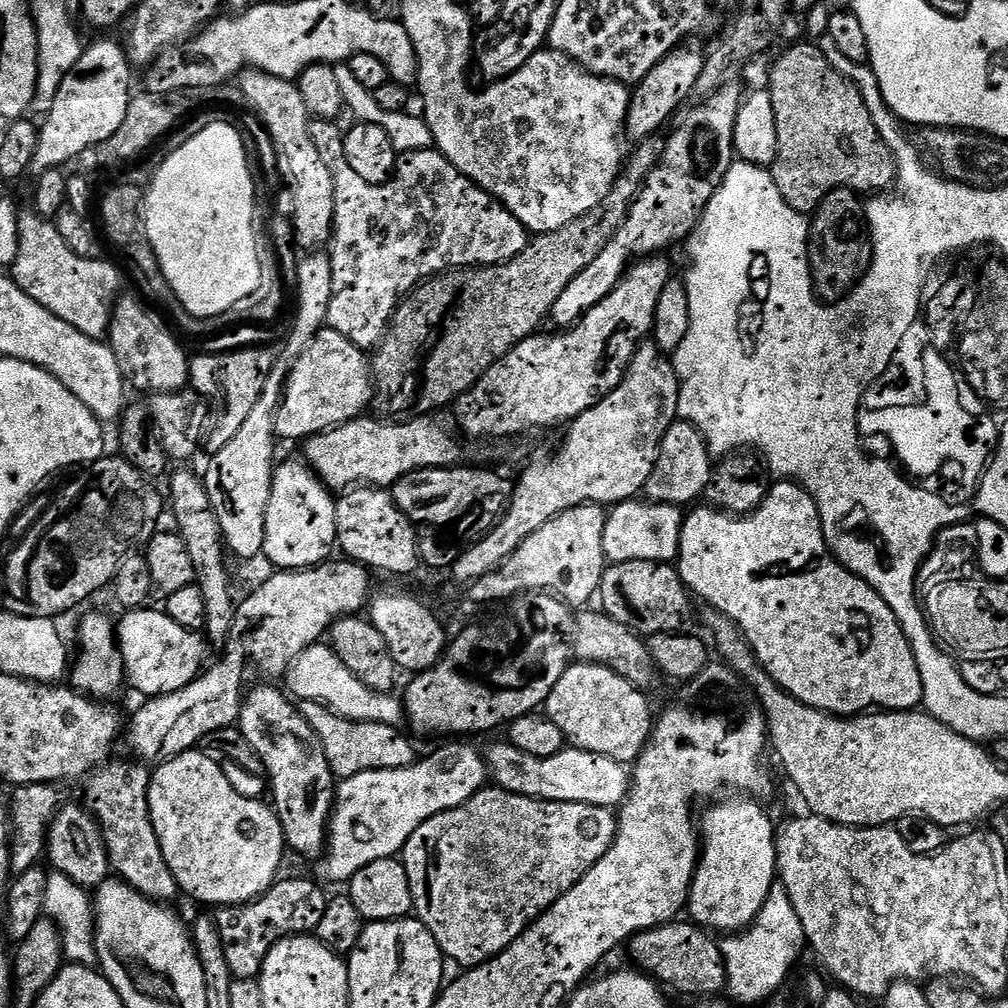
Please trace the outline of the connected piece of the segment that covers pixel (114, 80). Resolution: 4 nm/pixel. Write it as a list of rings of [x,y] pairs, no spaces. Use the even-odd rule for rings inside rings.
[[[96,40],[85,47],[74,70],[62,82],[58,98],[54,98],[54,106],[39,125],[40,137],[32,159],[33,173],[63,169],[63,164],[82,155],[91,144],[104,144],[106,138],[110,138],[110,134],[114,134],[118,126],[122,126],[128,103],[134,95],[134,89],[128,85],[132,80],[132,71],[134,68],[123,43]]]

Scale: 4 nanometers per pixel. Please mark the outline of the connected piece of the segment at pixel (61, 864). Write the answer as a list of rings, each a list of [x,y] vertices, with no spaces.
[[[65,803],[53,816],[48,826],[46,860],[52,863],[51,867],[55,871],[66,874],[66,878],[73,880],[79,888],[93,890],[110,876],[108,848],[104,844],[104,836],[96,823],[96,817],[87,807],[77,804]]]

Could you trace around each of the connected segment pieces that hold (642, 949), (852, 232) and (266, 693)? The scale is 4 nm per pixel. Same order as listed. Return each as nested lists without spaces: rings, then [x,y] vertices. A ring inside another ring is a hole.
[[[673,922],[639,932],[627,941],[626,949],[641,973],[647,974],[661,985],[685,992],[688,996],[712,996],[724,992],[727,985],[727,972],[720,945],[705,929],[695,923]]]
[[[836,188],[826,194],[816,211],[811,213],[808,265],[812,271],[813,289],[821,301],[833,302],[848,291],[851,293],[872,262],[872,241],[866,231],[866,208],[860,200],[861,197],[851,188]]]
[[[260,682],[257,688],[249,687],[244,704],[240,708],[238,727],[246,742],[250,742],[250,746],[258,754],[258,758],[262,758],[266,780],[272,783],[270,804],[280,819],[285,845],[291,851],[293,848],[300,856],[320,858],[323,857],[328,843],[328,822],[332,818],[332,805],[336,799],[338,784],[314,730],[310,730],[308,723],[301,718],[299,707],[283,691],[281,692],[268,682]]]

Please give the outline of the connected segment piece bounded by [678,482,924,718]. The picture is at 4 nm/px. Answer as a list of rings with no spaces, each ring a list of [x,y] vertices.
[[[776,482],[776,485],[773,483],[769,487],[767,496],[756,507],[755,512],[739,516],[719,511],[711,506],[703,507],[693,507],[691,509],[693,512],[689,511],[684,518],[678,557],[680,578],[693,597],[701,596],[709,604],[707,606],[709,609],[719,612],[722,616],[728,616],[736,623],[740,635],[747,638],[757,660],[785,692],[789,692],[795,700],[801,700],[806,706],[816,708],[820,712],[829,712],[831,716],[845,718],[859,716],[869,710],[911,712],[921,707],[924,699],[922,674],[918,674],[918,662],[914,662],[912,647],[898,618],[892,613],[890,606],[886,606],[882,597],[861,576],[853,574],[832,555],[827,542],[824,541],[824,527],[820,521],[816,499],[809,492],[795,482]]]

